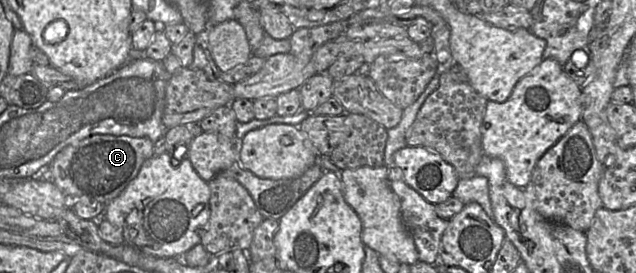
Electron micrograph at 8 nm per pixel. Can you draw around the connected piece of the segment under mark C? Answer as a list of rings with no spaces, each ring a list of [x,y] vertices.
[[[97,134],[63,148],[45,172],[69,200],[84,196],[107,204],[127,187],[143,163],[153,156],[154,143],[149,138]]]

